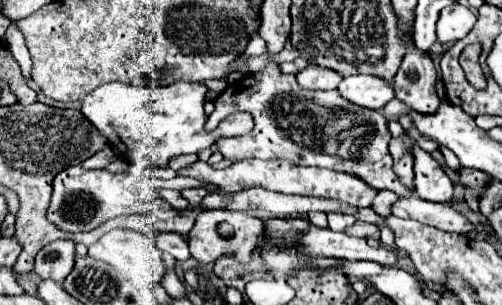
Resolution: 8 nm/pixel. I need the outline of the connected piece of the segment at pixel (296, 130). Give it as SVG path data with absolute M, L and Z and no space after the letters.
M274 60L264 70L228 84L214 104L216 110L206 122L208 130L216 130L216 122L234 112L248 112L254 118L254 128L246 136L220 138L216 142L222 156L232 162L240 158L272 160L272 156L284 156L304 166L352 172L376 190L390 190L398 198L414 196L414 188L406 186L402 190L402 182L392 170L392 156L388 152L392 134L388 120L378 110L356 106L342 98L338 90L306 90L296 82L294 74L284 74Z

